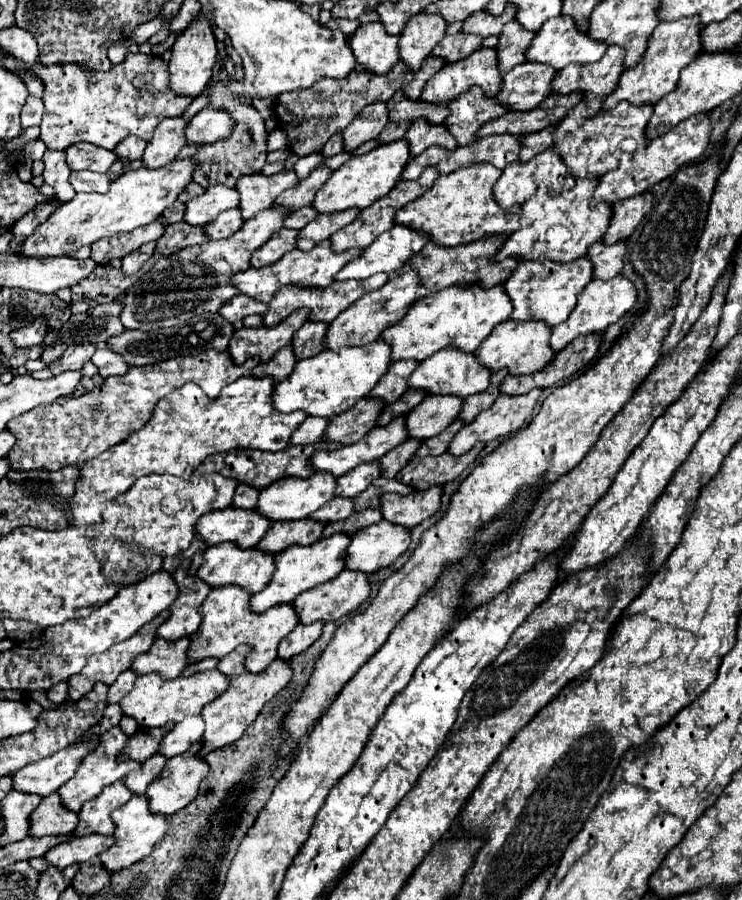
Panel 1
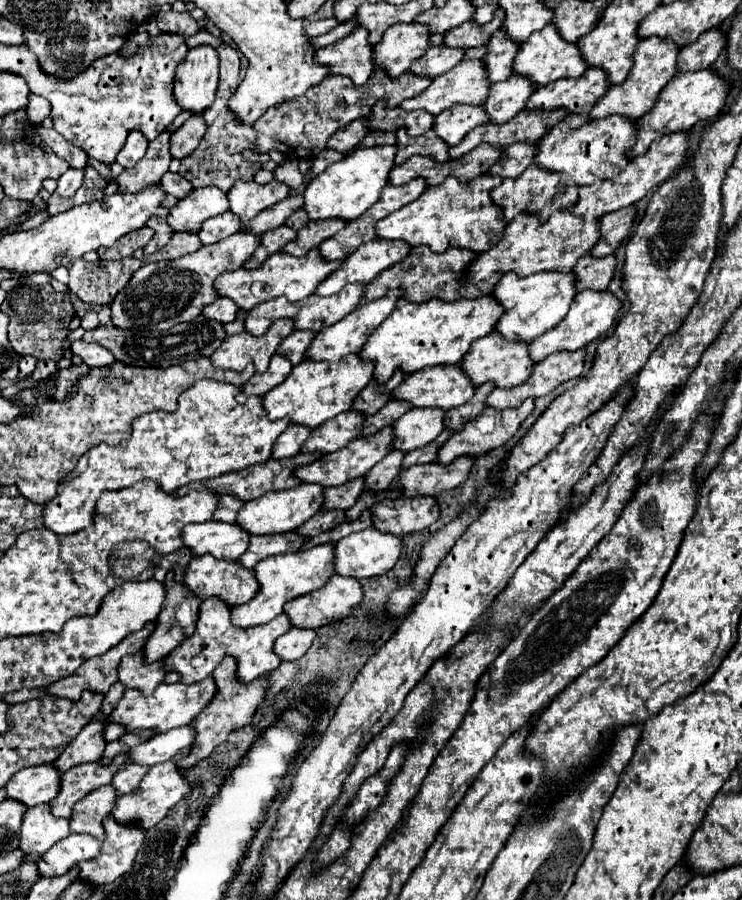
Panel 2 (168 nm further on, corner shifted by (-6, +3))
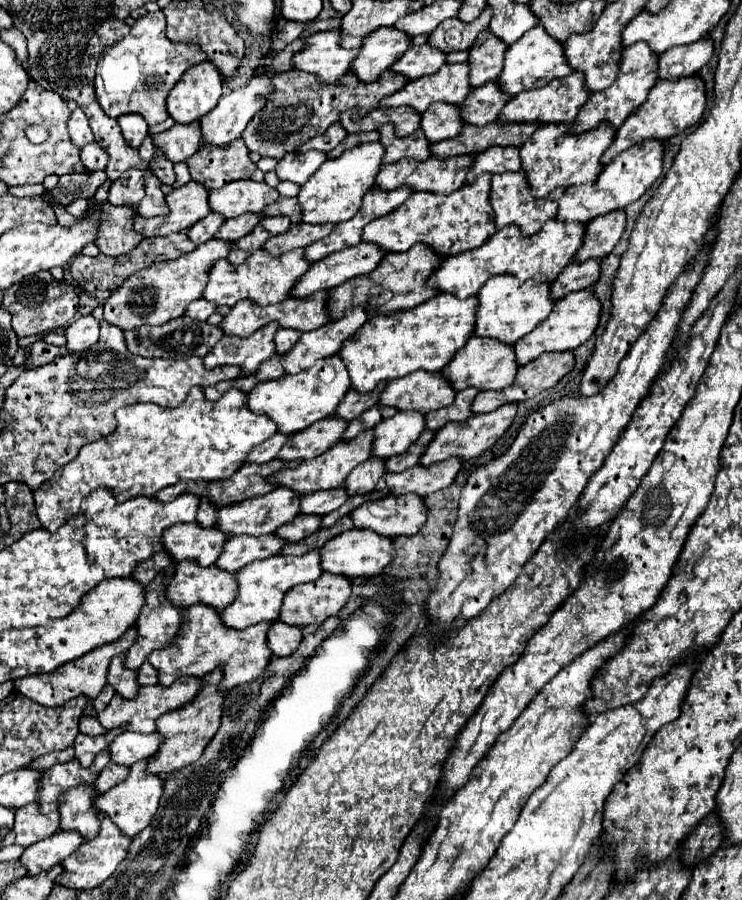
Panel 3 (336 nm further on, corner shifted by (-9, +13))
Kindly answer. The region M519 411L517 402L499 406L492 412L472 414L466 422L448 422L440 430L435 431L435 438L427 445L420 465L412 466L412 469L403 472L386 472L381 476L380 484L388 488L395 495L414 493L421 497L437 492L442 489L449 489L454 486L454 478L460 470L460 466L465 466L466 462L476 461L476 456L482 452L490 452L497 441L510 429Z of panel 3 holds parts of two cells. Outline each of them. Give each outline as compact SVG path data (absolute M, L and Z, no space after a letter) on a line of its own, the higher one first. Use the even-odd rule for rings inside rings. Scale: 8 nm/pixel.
M512 402L499 406L499 408L492 410L492 412L472 414L466 422L448 422L440 430L435 431L436 437L427 445L420 465L430 466L430 464L447 460L450 457L459 457L465 463L476 461L472 458L480 456L486 450L490 452L497 441L502 439L503 435L505 435L514 423L517 411L519 411L518 403Z
M450 457L430 466L412 466L412 469L399 473L387 471L381 476L380 484L395 495L414 493L426 497L433 492L452 488L460 466L465 466L461 458Z

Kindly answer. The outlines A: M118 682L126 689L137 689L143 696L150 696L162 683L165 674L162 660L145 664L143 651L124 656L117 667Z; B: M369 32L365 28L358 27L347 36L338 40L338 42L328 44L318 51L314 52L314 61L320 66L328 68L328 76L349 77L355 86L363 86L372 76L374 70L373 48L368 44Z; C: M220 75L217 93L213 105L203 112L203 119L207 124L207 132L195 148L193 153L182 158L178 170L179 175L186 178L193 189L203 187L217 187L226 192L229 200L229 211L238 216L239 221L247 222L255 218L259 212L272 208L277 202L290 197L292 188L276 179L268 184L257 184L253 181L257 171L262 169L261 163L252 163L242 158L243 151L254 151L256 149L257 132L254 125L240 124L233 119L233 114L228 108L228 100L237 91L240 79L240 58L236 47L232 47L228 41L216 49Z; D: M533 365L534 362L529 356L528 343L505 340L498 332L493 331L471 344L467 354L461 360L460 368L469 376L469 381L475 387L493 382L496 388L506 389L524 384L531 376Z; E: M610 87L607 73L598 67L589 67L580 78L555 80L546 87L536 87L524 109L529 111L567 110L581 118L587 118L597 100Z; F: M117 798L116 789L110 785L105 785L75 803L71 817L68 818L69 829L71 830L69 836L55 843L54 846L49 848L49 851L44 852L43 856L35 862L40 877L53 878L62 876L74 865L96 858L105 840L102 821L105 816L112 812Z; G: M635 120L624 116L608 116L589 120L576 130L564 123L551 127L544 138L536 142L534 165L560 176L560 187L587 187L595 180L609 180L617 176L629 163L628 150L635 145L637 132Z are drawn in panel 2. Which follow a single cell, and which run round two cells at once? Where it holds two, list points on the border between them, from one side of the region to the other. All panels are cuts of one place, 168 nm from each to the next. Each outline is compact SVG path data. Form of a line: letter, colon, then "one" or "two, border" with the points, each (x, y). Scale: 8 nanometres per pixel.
A: one
B: one
C: two, border (252, 180), (239, 179), (226, 193)
D: one
E: one
F: two, border (71, 833), (92, 835), (101, 843)
G: one

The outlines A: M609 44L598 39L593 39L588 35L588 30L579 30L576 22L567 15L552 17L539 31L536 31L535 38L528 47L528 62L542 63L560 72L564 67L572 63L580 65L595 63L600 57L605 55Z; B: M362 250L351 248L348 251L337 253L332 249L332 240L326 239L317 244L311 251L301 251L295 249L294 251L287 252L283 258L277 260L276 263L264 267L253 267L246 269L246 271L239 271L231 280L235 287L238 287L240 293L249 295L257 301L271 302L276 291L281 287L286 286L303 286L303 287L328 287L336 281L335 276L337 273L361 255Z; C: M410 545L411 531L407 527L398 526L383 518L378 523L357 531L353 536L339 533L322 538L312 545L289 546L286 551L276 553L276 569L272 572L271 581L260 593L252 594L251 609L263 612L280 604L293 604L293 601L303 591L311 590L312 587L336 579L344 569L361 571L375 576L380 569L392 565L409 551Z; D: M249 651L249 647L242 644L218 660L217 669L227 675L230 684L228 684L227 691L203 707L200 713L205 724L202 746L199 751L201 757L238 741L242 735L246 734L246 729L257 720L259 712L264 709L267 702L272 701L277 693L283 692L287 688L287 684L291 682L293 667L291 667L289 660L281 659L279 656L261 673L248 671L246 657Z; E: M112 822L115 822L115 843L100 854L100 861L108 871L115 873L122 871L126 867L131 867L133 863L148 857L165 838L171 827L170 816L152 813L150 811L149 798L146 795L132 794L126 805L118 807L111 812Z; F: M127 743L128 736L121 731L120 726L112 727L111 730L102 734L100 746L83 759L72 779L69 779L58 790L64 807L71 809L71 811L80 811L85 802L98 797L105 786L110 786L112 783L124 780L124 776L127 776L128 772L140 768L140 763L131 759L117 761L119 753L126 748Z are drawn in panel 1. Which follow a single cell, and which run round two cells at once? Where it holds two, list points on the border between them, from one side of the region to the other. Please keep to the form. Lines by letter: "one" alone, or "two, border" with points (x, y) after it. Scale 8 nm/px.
A: one
B: one
C: two, border (351, 536), (345, 553), (344, 566), (346, 568)
D: one
E: one
F: one

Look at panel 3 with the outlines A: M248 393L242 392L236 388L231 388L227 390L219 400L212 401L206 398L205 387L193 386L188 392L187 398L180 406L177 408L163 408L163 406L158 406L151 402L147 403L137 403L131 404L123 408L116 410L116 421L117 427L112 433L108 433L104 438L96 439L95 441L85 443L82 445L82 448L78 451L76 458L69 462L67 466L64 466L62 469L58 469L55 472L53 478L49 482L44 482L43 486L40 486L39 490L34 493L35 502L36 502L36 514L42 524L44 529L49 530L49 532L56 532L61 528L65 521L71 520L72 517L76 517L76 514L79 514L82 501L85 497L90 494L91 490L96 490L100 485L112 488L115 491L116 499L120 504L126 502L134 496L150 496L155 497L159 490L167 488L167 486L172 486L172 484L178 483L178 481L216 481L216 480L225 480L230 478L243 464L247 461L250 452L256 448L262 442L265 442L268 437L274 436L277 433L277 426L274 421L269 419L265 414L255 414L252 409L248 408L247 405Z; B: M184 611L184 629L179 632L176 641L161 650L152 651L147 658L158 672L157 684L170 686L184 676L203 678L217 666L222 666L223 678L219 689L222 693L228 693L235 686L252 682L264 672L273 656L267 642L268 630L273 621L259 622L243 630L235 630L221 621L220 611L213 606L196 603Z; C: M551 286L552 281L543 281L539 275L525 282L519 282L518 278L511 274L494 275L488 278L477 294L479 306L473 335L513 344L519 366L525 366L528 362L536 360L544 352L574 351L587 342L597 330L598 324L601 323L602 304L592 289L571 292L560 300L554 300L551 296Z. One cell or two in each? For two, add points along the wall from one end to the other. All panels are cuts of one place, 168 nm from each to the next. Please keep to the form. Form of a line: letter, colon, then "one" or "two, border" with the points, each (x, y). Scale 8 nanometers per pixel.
A: one
B: one
C: two, border (555, 300), (549, 314), (513, 344)

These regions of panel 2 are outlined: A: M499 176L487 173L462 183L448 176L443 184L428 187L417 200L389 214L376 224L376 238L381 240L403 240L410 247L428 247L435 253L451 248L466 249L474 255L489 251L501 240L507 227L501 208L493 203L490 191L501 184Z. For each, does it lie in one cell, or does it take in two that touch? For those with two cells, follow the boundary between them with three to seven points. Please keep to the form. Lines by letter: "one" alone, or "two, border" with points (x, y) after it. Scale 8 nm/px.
A: one

